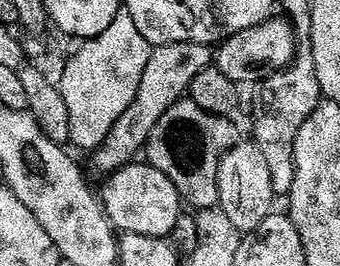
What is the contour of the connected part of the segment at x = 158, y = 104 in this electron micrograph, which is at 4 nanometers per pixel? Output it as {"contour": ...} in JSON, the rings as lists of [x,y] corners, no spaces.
{"contour":[[[172,40],[152,47],[149,63],[145,65],[145,74],[141,74],[141,86],[137,86],[137,98],[117,118],[117,122],[109,130],[105,142],[99,148],[94,149],[91,164],[103,175],[103,178],[120,172],[125,165],[132,163],[135,156],[146,149],[149,138],[153,134],[153,126],[165,118],[169,109],[184,99],[190,93],[193,86],[193,78],[201,74],[201,70],[212,67],[213,48],[209,44],[198,44],[196,40]]]}

